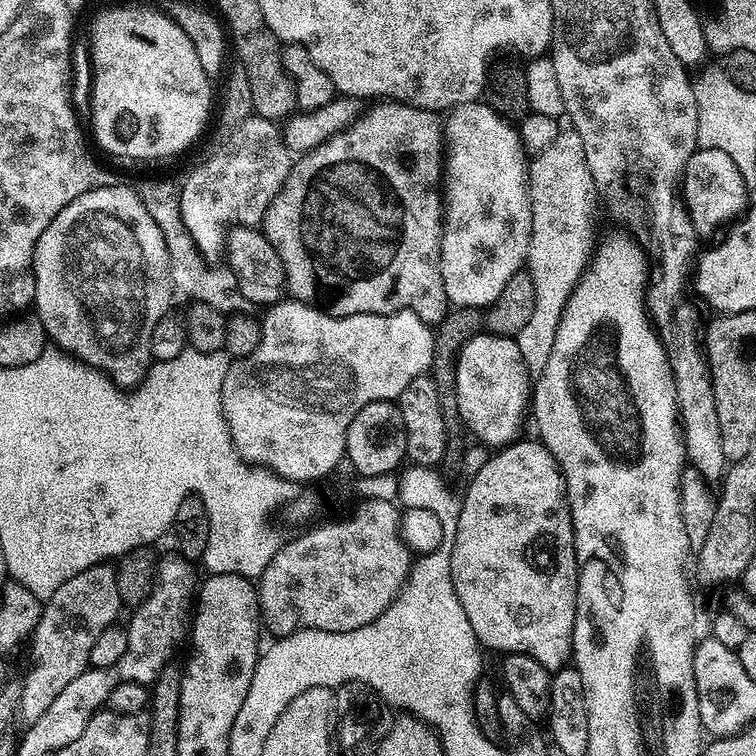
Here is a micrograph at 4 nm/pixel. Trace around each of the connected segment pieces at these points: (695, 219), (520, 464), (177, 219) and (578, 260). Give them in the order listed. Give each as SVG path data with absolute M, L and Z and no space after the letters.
M697 147L686 162L682 177L682 204L688 207L687 219L696 227L697 233L704 234L719 224L735 221L745 211L748 195L750 189L744 184L733 159L721 150Z
M517 439L507 446L501 447L497 454L489 455L488 461L467 481L468 489L462 492L462 514L456 519L456 536L452 540L452 557L450 558L450 574L452 588L458 594L458 602L462 602L462 610L466 610L466 618L470 618L470 626L476 639L485 649L493 648L499 654L521 652L530 654L542 666L549 670L565 667L572 660L572 635L574 634L574 618L576 617L576 599L578 598L578 574L580 567L576 561L574 546L574 526L568 505L568 495L564 485L564 475L550 450L540 443L539 439Z
M144 180L138 184L138 191L146 210L150 210L150 218L162 230L162 238L166 238L166 250L168 251L168 265L170 266L170 278L172 287L177 293L189 296L189 301L206 306L214 306L214 310L224 313L231 318L253 311L253 304L238 290L236 275L231 267L207 268L205 257L196 249L196 243L190 238L186 230L186 224L182 222L182 210L180 209L180 189L168 180Z
M562 130L546 150L537 153L531 159L528 164L528 200L532 204L532 229L526 271L534 282L534 310L530 314L530 322L522 326L522 330L514 339L524 359L529 377L535 378L544 372L546 361L550 358L550 349L554 347L554 334L558 334L558 322L562 322L562 314L566 310L566 302L572 291L576 289L584 269L589 267L598 244L598 239L596 240L598 197L594 178L590 178L590 166L586 166L586 150L582 146L582 138L578 138L576 132Z

